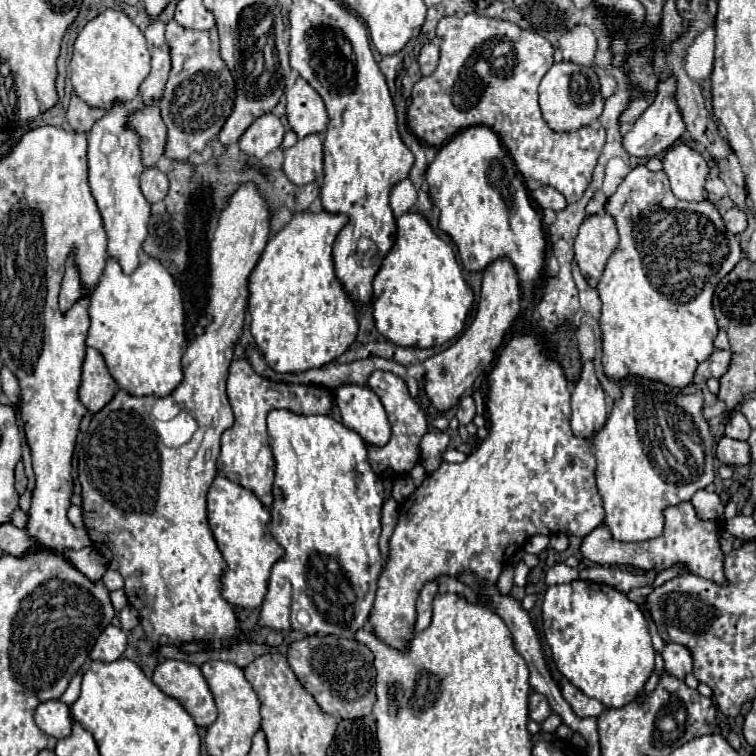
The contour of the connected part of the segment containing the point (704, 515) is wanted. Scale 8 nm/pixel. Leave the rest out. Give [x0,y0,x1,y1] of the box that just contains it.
[690,491,724,521]

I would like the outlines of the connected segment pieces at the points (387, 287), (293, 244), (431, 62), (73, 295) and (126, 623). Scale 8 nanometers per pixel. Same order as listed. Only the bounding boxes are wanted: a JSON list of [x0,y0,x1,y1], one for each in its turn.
[[374,213,474,347],[248,213,358,373],[418,43,440,75],[60,259,82,311],[120,605,138,629]]

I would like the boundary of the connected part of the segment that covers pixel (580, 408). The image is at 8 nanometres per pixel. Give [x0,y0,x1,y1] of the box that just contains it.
[572,361,606,441]

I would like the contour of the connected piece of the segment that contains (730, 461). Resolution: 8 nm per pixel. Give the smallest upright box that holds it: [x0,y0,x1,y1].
[716,437,750,465]

